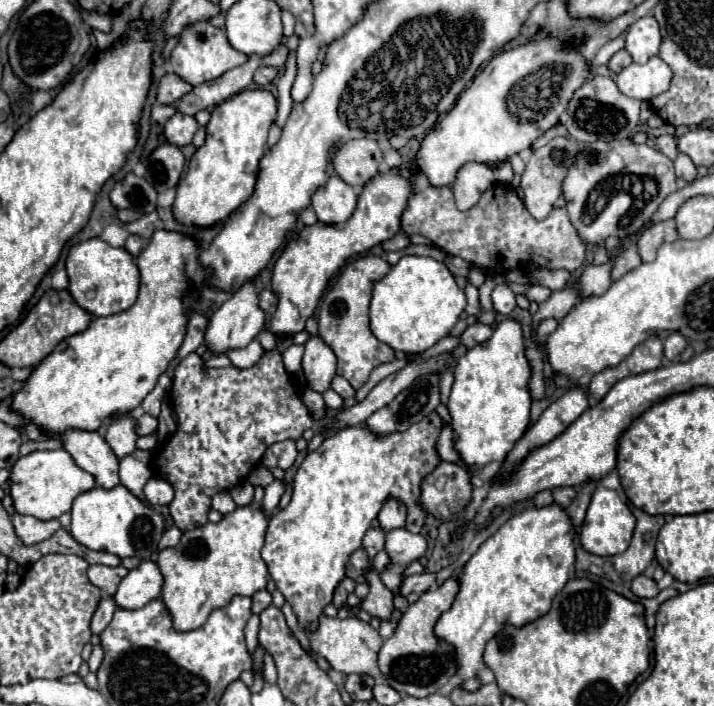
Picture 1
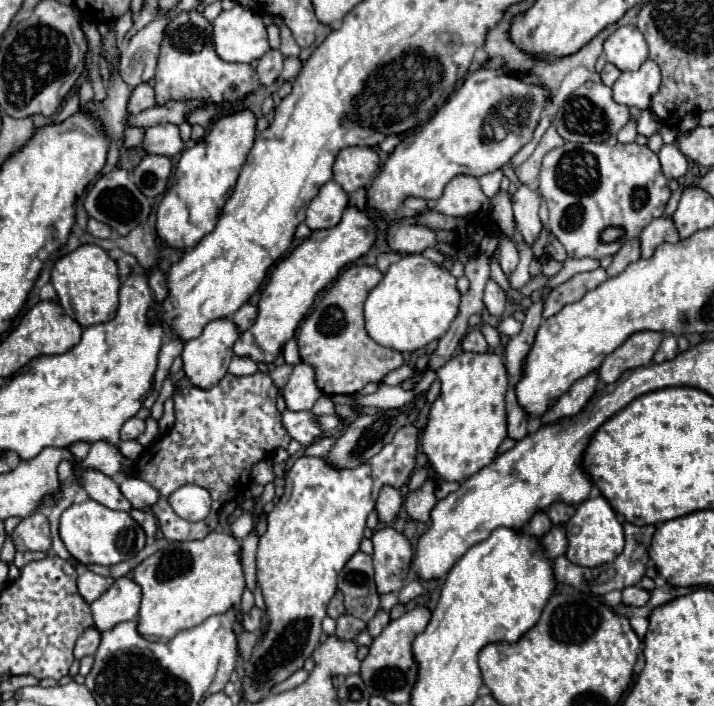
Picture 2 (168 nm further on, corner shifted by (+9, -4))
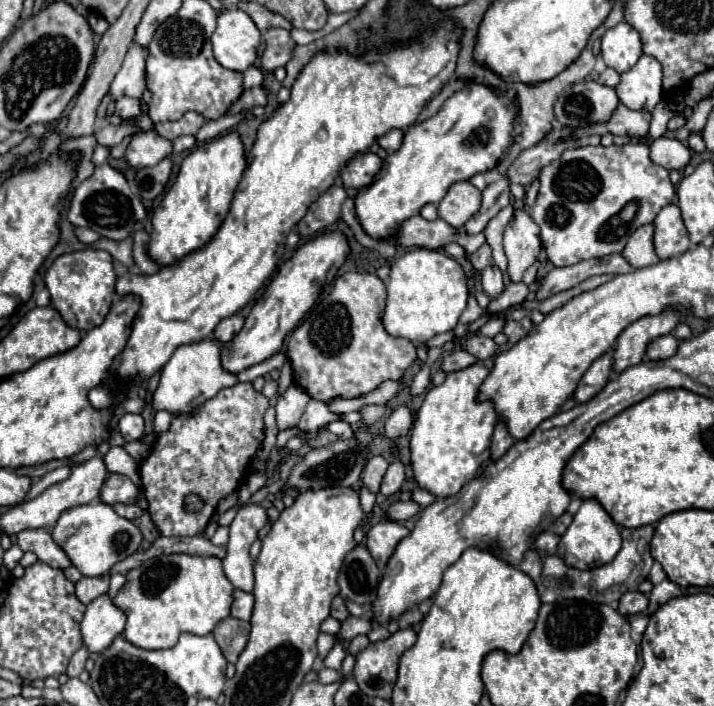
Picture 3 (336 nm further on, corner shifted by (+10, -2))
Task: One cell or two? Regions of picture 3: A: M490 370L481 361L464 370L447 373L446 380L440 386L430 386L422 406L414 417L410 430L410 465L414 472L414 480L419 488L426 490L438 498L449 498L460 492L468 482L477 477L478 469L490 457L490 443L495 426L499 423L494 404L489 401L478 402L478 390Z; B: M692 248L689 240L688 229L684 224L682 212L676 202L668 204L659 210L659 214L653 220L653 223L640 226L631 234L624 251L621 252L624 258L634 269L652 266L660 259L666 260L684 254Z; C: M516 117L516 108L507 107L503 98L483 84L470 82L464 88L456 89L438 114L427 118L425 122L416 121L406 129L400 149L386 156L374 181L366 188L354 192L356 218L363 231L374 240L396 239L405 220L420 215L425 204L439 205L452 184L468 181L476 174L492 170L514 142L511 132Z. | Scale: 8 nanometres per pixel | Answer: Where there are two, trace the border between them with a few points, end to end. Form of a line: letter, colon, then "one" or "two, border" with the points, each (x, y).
A: one
B: two, border (653, 222), (653, 246), (661, 258)
C: one

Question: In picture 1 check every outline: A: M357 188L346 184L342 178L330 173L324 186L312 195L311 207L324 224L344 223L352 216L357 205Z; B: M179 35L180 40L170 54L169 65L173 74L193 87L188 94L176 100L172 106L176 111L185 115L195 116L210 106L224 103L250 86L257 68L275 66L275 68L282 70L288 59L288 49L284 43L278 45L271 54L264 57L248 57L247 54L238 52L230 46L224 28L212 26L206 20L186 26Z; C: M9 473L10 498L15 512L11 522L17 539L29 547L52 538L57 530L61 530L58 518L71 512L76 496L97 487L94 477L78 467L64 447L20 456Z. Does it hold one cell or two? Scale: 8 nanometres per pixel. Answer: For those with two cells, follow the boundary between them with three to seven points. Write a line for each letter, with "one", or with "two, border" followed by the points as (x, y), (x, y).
A: one
B: two, border (249, 57), (244, 63), (228, 69), (218, 77), (193, 86)
C: two, border (15, 513), (33, 515), (44, 520), (53, 517), (57, 519)

